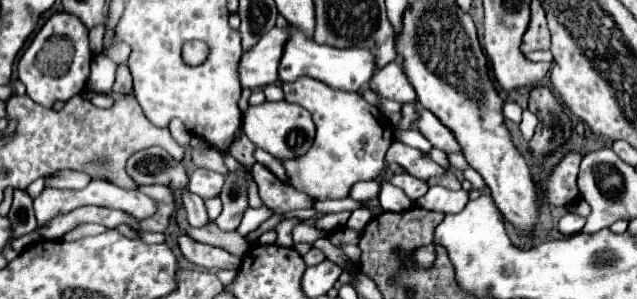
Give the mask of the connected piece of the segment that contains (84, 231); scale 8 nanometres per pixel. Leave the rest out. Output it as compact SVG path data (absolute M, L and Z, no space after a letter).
M84 223L77 226L76 228L74 228L72 231L68 232L67 234L65 234L62 237L62 240L67 242L75 241L86 236L95 236L98 234L101 234L106 230L107 228L105 228L102 225Z

